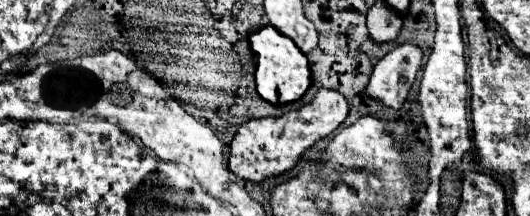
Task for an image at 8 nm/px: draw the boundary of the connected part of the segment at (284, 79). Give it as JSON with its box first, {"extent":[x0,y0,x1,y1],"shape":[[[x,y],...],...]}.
{"extent":[250,27,312,105],"shape":[[[262,27],[256,33],[250,35],[250,47],[252,53],[256,55],[256,85],[258,85],[258,93],[264,101],[272,103],[272,105],[284,105],[284,103],[292,103],[304,97],[304,93],[308,91],[308,87],[312,85],[312,73],[310,73],[310,65],[304,53],[300,53],[300,49],[282,33],[278,33],[276,29]]]}

